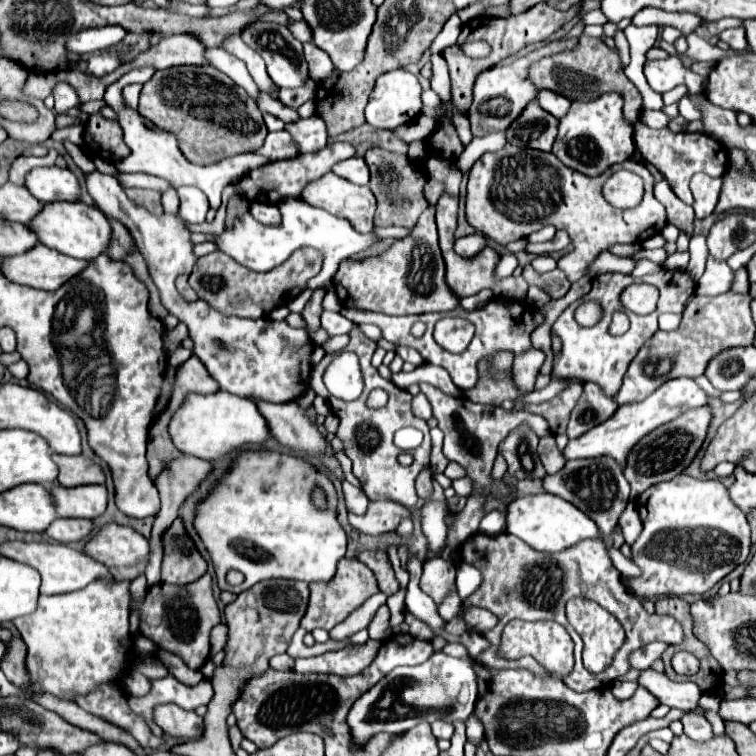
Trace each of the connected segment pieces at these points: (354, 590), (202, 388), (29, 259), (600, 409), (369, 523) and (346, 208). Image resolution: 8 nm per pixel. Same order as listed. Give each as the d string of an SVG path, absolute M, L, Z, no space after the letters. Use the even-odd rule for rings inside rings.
M344 558L338 562L338 572L328 584L310 584L310 604L308 604L308 612L304 614L300 626L306 632L312 632L316 628L332 630L336 624L346 620L348 614L352 614L358 606L362 606L366 598L370 598L376 592L378 592L378 586L376 586L374 572L360 560Z
M190 356L178 370L176 370L176 386L174 386L174 394L166 406L166 412L162 414L170 414L170 420L174 416L174 412L184 404L184 400L188 398L188 394L214 394L218 390L216 380L206 372L204 364L196 358Z
M38 244L38 248L32 248L26 256L6 258L6 272L2 274L16 284L54 292L64 282L80 274L86 266L86 260L70 258Z
M584 382L582 400L576 404L574 414L570 416L568 438L578 438L590 428L606 422L610 416L614 416L616 408L618 402L612 396L604 394L600 386L596 386L594 382Z
M370 502L366 516L350 516L350 524L370 536L394 532L404 518L412 518L410 510L394 502Z
M330 174L322 176L318 184L310 184L310 188L302 192L302 198L316 208L346 218L360 232L374 228L376 198L368 186L356 186L340 176Z

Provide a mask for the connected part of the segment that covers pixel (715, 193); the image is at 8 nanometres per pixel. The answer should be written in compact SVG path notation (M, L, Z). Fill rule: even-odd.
M694 174L690 188L694 194L694 212L696 218L706 218L714 212L716 204L718 204L718 196L720 196L720 178L710 178L706 174Z

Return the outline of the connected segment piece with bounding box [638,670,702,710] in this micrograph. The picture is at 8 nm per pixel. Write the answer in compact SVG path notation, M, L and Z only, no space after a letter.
M642 670L638 684L644 686L646 690L654 692L658 696L660 704L666 704L670 708L680 708L680 710L692 710L696 708L702 690L698 684L692 682L672 682L666 674L654 672L654 670Z

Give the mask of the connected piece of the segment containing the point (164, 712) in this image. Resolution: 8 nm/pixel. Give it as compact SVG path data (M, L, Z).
M164 704L162 708L156 708L154 722L160 724L164 734L196 740L204 734L204 720L196 712L186 712L174 704Z

